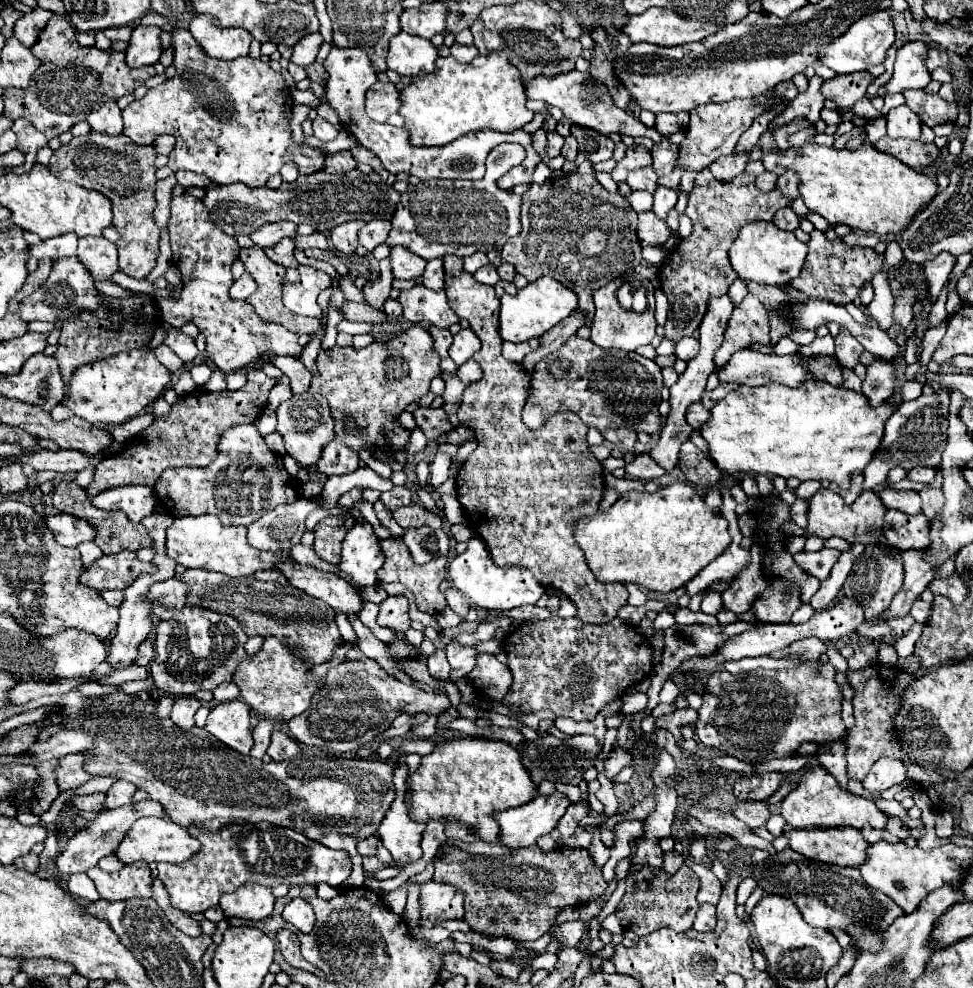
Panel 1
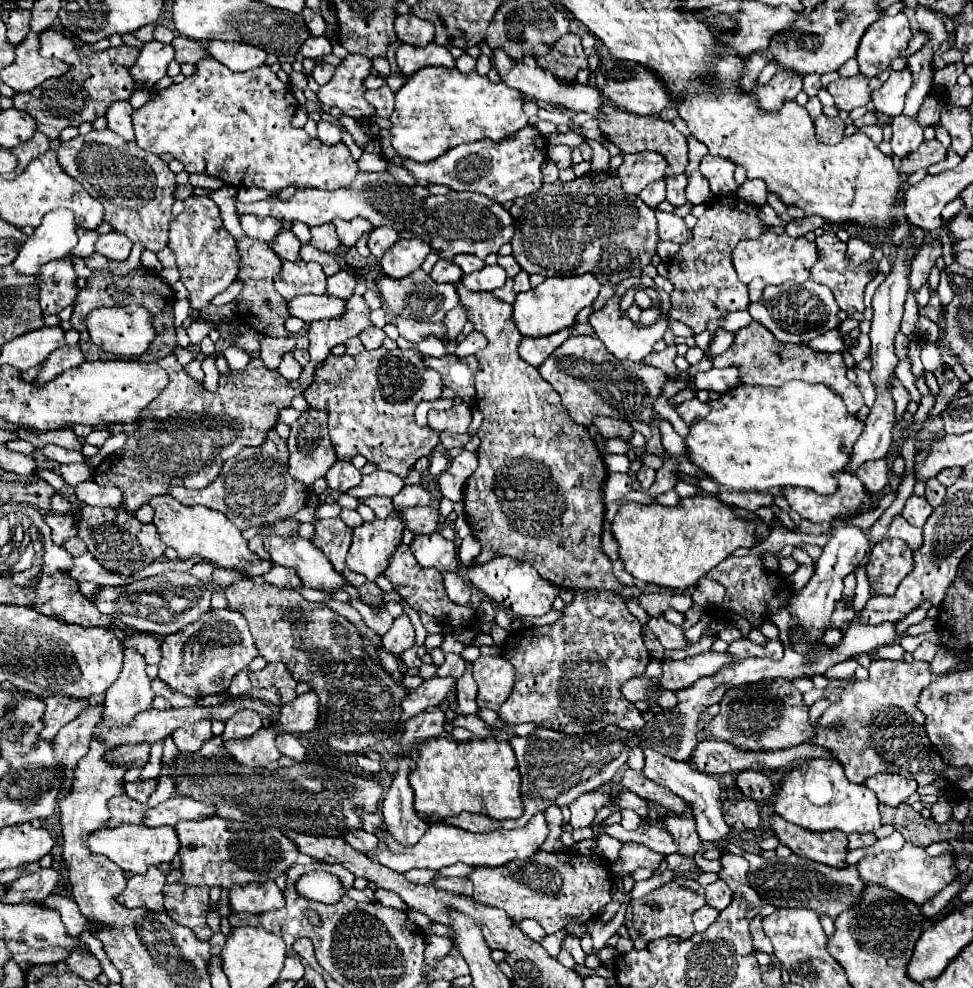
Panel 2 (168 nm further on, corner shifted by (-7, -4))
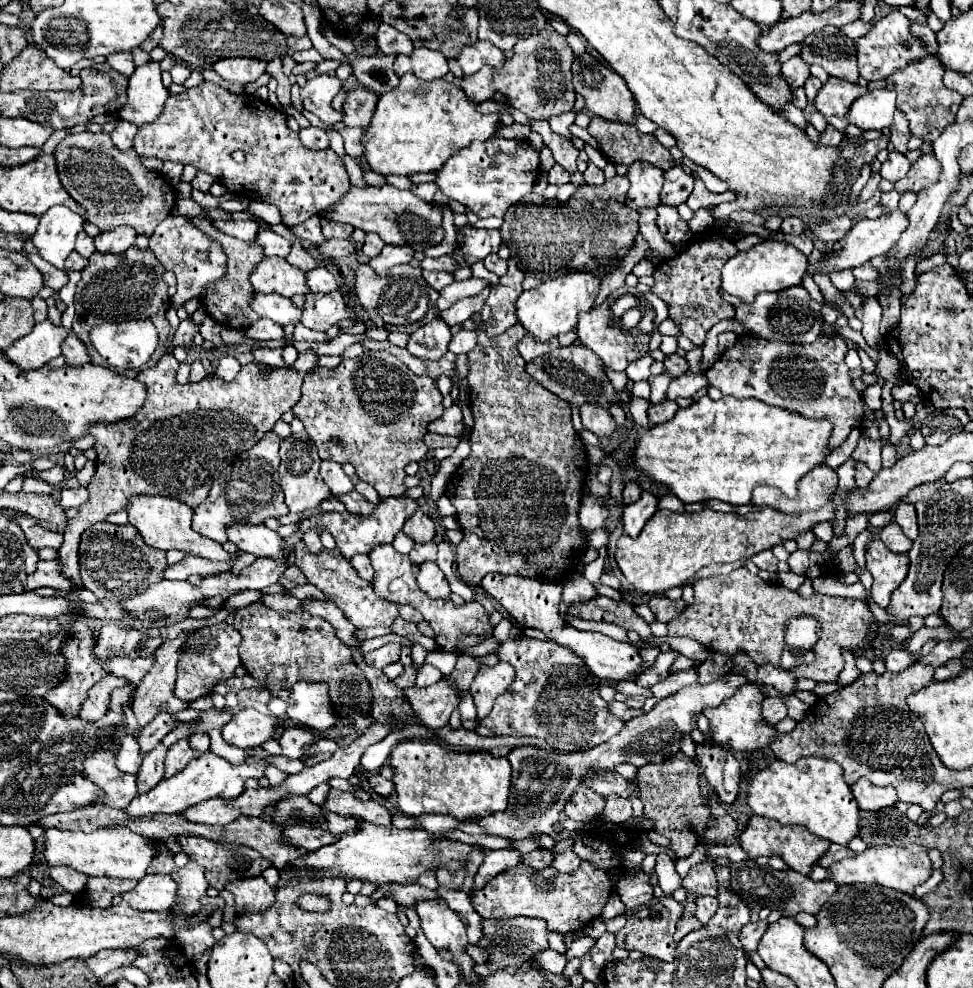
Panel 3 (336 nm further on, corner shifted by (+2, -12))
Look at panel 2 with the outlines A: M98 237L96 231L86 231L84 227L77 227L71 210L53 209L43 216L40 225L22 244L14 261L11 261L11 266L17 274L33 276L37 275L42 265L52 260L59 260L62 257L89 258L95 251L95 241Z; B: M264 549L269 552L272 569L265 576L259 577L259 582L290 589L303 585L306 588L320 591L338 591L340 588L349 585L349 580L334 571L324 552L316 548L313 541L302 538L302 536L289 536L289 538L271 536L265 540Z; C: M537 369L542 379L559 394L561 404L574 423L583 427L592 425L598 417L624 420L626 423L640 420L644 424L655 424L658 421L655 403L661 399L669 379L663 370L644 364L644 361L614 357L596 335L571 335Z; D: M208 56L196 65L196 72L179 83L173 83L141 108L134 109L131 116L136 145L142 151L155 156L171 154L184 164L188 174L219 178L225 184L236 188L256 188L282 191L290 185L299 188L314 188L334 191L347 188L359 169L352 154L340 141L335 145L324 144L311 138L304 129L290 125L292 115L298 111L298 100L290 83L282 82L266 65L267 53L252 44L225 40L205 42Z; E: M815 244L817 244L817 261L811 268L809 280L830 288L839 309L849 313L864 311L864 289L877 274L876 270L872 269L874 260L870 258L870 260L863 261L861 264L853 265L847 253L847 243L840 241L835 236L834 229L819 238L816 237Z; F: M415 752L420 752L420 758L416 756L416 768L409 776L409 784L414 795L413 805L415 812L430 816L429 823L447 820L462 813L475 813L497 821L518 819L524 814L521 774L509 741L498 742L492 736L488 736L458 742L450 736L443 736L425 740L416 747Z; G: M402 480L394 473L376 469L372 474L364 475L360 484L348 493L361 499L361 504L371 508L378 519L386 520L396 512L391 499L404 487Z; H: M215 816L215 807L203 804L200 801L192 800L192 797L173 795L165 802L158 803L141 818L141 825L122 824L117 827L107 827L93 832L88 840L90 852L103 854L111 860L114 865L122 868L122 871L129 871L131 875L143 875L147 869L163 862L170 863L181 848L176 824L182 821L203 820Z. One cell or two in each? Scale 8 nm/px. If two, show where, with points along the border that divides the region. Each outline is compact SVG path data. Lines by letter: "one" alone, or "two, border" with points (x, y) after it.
A: two, border (77, 227), (76, 241), (68, 254), (69, 256)
B: two, border (272, 565), (277, 564), (289, 567), (303, 584)
C: one
D: two, border (208, 55), (238, 72), (255, 67), (262, 62), (264, 63)
E: one
F: one
G: two, border (360, 498), (381, 495), (387, 496), (390, 499)
H: two, border (141, 825), (155, 827), (166, 824), (174, 827)

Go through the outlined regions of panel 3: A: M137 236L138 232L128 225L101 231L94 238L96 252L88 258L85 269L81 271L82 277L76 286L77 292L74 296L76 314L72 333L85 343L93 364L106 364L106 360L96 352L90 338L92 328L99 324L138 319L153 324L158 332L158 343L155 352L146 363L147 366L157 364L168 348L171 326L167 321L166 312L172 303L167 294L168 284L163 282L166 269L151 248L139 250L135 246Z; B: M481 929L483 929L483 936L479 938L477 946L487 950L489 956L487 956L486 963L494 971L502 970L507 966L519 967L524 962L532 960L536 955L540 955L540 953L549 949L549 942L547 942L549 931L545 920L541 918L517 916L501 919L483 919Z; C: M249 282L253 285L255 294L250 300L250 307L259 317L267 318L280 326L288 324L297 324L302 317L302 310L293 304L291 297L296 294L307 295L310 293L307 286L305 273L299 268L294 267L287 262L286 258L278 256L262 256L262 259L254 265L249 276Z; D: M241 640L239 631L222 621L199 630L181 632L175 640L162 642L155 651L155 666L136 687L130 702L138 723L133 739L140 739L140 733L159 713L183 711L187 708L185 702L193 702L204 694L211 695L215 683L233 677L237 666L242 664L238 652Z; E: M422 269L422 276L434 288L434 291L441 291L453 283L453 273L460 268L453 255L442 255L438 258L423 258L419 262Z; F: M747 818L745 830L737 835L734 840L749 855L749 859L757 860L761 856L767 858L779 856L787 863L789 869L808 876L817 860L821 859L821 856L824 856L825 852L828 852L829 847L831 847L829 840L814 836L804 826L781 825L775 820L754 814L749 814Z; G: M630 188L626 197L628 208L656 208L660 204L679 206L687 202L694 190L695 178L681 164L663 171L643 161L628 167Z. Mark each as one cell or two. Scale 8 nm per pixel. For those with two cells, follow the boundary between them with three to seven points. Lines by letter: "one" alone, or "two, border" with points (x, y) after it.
A: two, border (134, 244), (132, 243), (122, 252), (96, 251)
B: one
C: two, border (255, 292), (273, 292), (289, 299)
D: two, border (195, 630), (179, 650), (177, 674), (172, 689), (172, 692), (184, 702)
E: two, border (422, 271), (425, 269), (443, 270), (452, 273)
F: one
G: two, border (664, 171), (660, 192), (661, 203)

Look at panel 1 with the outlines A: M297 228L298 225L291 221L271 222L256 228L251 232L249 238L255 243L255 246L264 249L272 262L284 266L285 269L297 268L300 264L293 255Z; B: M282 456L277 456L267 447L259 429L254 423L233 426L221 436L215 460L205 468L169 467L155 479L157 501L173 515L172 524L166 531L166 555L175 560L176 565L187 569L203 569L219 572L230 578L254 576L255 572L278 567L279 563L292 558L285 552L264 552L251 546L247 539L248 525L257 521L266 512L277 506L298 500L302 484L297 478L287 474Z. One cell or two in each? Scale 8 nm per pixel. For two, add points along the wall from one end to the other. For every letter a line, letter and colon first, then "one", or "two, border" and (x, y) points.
A: two, border (293, 239), (288, 236), (283, 237), (277, 243), (264, 249)
B: two, border (173, 517), (213, 514), (224, 524), (239, 524), (246, 527)

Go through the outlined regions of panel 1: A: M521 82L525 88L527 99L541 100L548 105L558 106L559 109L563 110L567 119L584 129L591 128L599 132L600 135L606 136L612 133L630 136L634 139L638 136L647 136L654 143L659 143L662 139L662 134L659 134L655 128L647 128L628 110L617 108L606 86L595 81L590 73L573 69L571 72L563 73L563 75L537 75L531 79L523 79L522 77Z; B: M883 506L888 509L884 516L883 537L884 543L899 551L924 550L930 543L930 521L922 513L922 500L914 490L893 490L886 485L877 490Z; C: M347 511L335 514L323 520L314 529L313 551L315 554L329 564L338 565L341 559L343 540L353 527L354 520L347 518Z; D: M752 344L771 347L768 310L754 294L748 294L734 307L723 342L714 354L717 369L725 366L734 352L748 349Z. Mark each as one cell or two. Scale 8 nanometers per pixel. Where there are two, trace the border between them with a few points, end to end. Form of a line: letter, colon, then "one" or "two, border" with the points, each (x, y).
A: one
B: two, border (888, 509), (898, 509), (910, 515), (921, 513)
C: one
D: one

